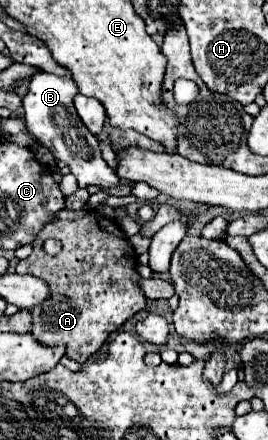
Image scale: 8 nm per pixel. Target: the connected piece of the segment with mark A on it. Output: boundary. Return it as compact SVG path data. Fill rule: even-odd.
M91 209L85 215L69 221L57 219L47 223L33 241L33 253L17 263L17 273L43 277L49 281L51 297L45 305L31 309L33 329L31 333L49 343L65 343L67 355L79 363L85 363L127 319L145 309L147 297L139 287L141 275L137 273L137 253L129 243L123 229L109 217ZM55 237L63 243L59 255L43 253L45 239Z

